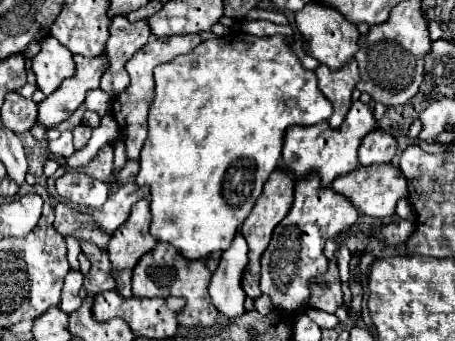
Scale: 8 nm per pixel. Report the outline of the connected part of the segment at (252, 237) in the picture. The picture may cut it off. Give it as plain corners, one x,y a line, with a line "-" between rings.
278,167
278,169
270,175
270,179
266,181
262,195
258,197
258,201
256,201
256,205
254,205
254,209
252,209
252,213
248,215
248,219
246,219
244,225
242,225
242,235
246,237
248,247
250,247
250,251
248,251
250,263
248,263
248,267
246,267
246,273
244,273
244,279
242,279
242,287
244,287
244,291
246,291
246,295
252,297
252,299
256,299
256,297
262,293
262,291
260,291
260,257
262,257
264,249
266,249
268,243
270,243
270,237
272,237
274,227
276,227
276,225
286,217
286,213
290,211
290,205
292,205
292,201
294,201
294,183
296,183
294,177
290,177
290,173
282,173
282,167

